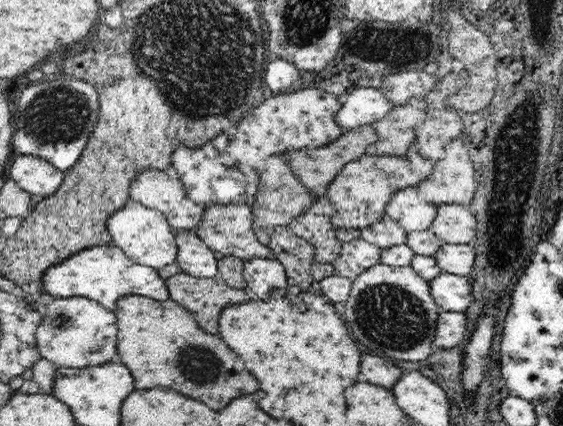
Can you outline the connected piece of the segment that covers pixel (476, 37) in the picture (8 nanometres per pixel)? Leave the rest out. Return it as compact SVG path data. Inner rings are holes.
M462 22L458 26L452 26L452 30L448 32L448 46L450 46L450 54L466 66L470 78L468 78L468 86L460 90L454 98L446 98L446 102L452 102L452 108L468 108L466 113L478 113L484 110L491 103L497 88L496 50L490 38L484 36L480 30L476 30L472 24Z

